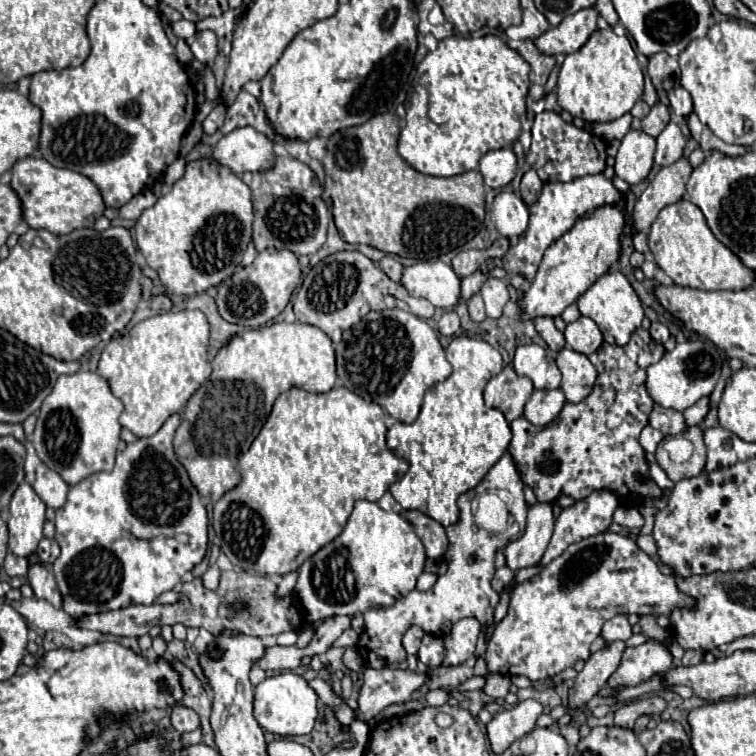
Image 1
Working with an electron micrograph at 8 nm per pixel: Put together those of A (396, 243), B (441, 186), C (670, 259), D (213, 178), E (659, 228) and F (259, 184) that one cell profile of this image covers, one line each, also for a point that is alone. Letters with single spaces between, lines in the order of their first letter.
A B
C E
D
F

